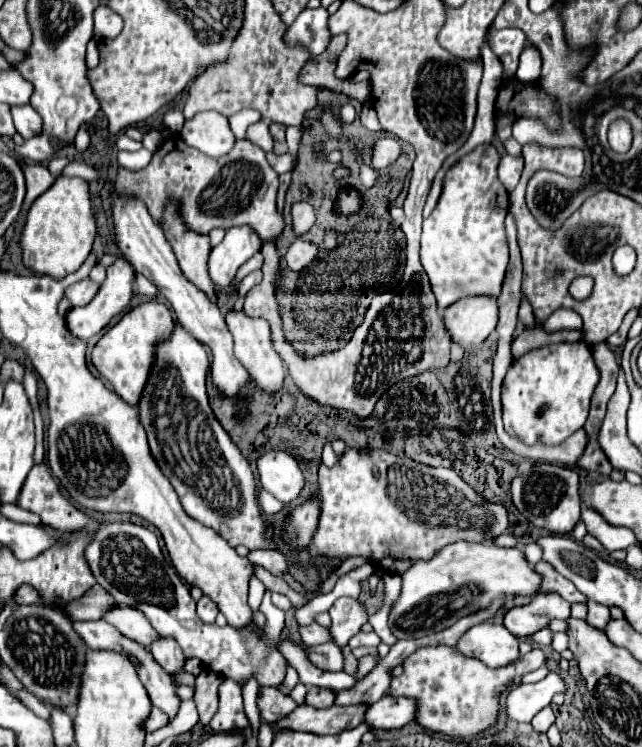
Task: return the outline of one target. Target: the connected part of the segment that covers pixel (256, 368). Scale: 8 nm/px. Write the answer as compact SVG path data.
M228 312L226 324L234 336L234 356L248 370L248 374L252 376L256 386L264 394L278 392L284 386L286 370L284 370L284 364L280 362L280 356L272 350L272 338L270 338L268 322L264 322L262 318L248 318L248 316L244 316L244 312Z

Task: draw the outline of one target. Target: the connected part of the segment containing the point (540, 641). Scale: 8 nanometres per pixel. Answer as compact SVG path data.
M546 592L546 594L536 594L526 606L508 610L504 616L504 626L514 636L530 636L534 644L550 646L554 632L548 628L548 624L554 618L568 620L570 602L566 602L558 592Z

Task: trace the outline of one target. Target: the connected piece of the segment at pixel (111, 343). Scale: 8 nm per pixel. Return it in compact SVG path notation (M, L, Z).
M150 300L128 310L94 346L92 364L94 368L112 384L114 392L122 396L130 406L136 406L136 398L140 398L140 390L144 390L144 382L148 380L148 368L152 362L152 354L156 352L156 338L160 334L168 334L172 330L174 316L166 304Z

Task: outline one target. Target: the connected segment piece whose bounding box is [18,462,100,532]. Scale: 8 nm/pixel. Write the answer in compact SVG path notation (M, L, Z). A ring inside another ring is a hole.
M42 462L38 466L34 466L34 470L28 474L26 482L24 482L24 490L20 494L20 502L18 502L20 508L24 510L32 510L34 514L38 514L42 518L42 524L46 526L52 526L54 530L60 530L60 532L96 532L100 528L100 522L98 520L92 520L88 518L84 512L80 512L78 508L74 508L60 492L58 484L54 482L54 478L50 476L48 472L48 466Z

